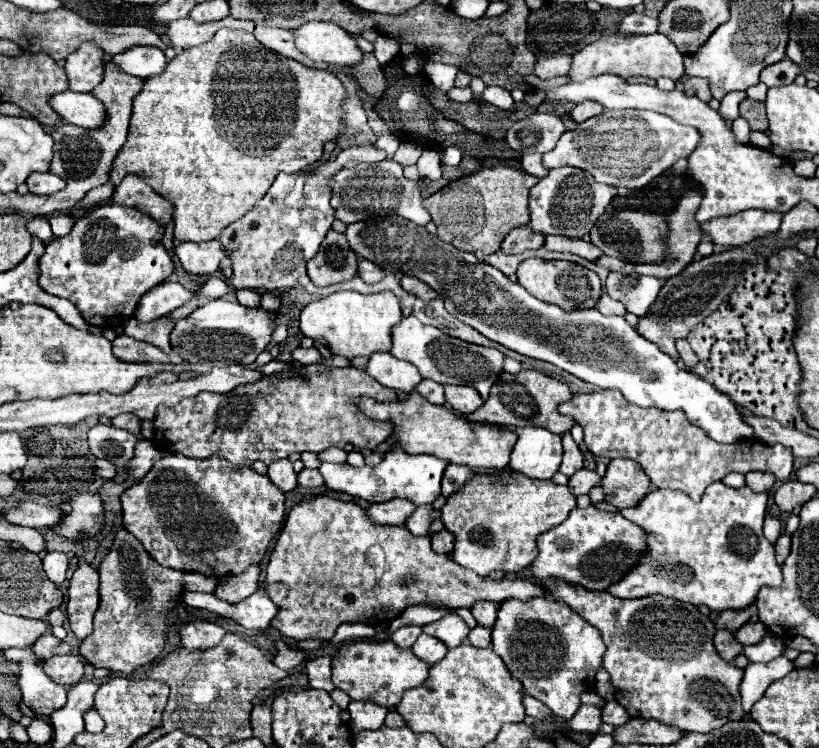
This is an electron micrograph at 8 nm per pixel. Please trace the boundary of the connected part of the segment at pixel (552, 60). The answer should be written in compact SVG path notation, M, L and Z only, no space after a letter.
M554 54L550 58L538 58L536 74L540 78L556 78L556 76L568 74L570 64L572 64L572 56L566 56L566 54Z

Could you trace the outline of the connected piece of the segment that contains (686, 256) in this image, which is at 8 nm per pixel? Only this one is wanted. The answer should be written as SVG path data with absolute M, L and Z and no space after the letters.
M686 192L678 204L678 208L669 214L668 216L668 252L666 252L666 260L664 264L658 264L658 266L634 266L634 264L628 264L628 262L622 262L618 258L610 258L610 256L600 256L596 260L598 266L604 266L608 270L614 270L614 272L638 272L638 274L648 274L648 276L658 276L658 278L672 278L674 274L678 274L680 270L684 270L684 266L688 266L688 262L694 260L694 254L696 254L696 246L700 244L702 240L702 234L700 234L700 226L694 218L698 206L700 206L700 194L698 192Z

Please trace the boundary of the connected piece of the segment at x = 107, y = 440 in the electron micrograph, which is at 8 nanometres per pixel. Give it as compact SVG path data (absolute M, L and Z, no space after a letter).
M96 424L88 430L90 452L96 458L104 458L112 462L116 468L122 468L134 456L136 442L138 438L132 432L114 426Z

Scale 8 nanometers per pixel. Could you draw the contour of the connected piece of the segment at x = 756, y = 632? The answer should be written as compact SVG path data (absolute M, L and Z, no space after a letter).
M758 620L758 622L746 622L746 624L734 634L734 638L736 638L740 644L748 646L748 644L758 644L758 642L764 638L764 634L766 634L766 626Z

